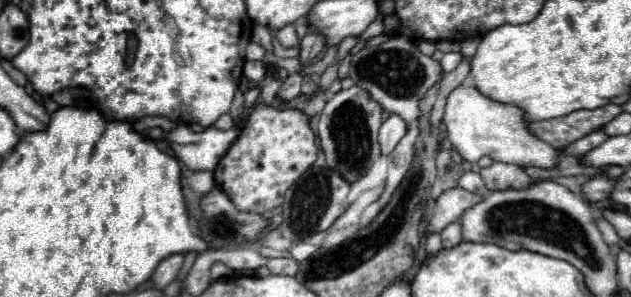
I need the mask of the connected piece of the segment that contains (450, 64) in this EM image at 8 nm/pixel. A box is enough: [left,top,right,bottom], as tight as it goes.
[441,52,463,72]

